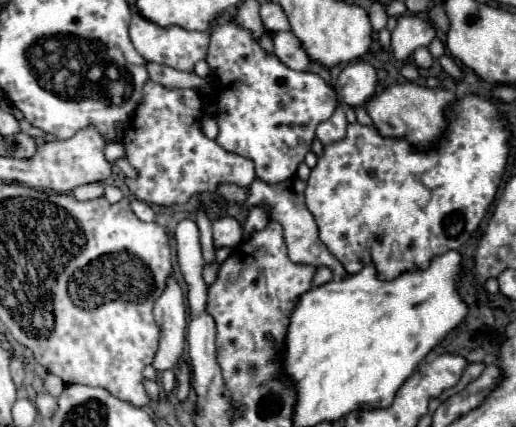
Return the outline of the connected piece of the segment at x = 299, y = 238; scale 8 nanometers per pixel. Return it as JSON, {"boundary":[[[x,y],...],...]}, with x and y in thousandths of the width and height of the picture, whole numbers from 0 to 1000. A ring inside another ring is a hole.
{"boundary":[[[574,412],[570,417],[558,417],[550,426],[539,426],[539,431],[519,431],[519,426],[496,417],[488,426],[488,436],[481,440],[481,464],[477,464],[473,478],[508,478],[508,482],[519,482],[523,515],[535,515],[535,520],[547,525],[550,567],[554,567],[558,600],[562,600],[566,614],[609,623],[609,628],[632,623],[632,628],[643,632],[647,651],[667,656],[674,646],[671,632],[663,628],[663,618],[655,618],[655,609],[647,609],[647,600],[640,600],[636,581],[616,562],[616,534],[612,534],[609,506],[593,487],[589,445],[593,445],[593,426],[581,422],[581,417],[574,417]]]}

